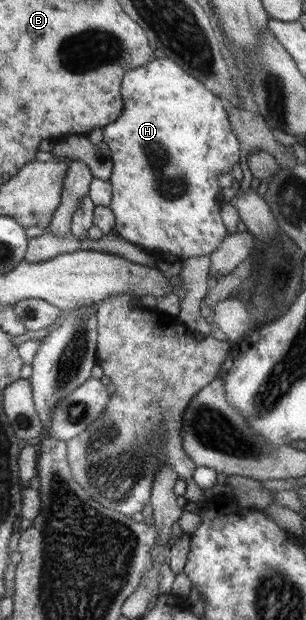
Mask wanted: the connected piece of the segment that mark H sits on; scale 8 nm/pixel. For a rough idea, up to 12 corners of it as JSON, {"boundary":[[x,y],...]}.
{"boundary":[[164,56],[103,128],[119,237],[212,255],[226,101]]}

